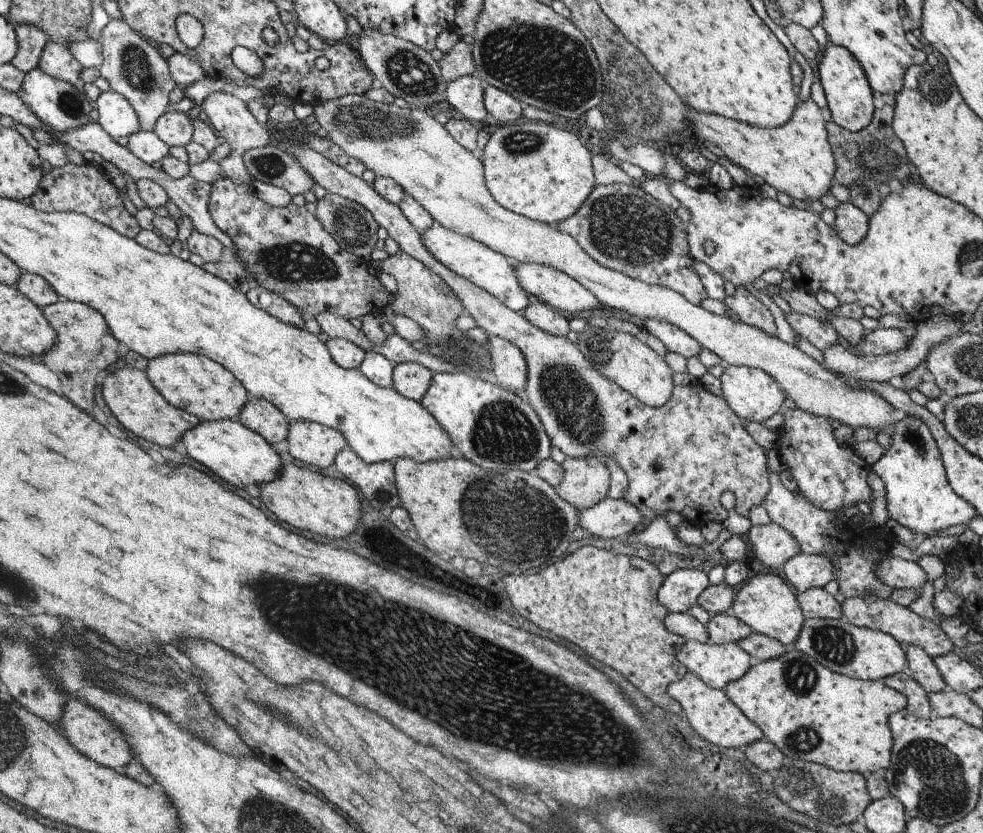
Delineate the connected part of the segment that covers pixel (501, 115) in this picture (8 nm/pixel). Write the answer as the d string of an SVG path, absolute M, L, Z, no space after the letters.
M488 85L483 93L486 110L504 125L513 123L523 114L524 105L507 92Z

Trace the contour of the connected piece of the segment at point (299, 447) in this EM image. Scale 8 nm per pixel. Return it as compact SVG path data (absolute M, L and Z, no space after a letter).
M314 421L290 422L286 439L292 458L320 469L335 464L338 454L349 446L338 429Z

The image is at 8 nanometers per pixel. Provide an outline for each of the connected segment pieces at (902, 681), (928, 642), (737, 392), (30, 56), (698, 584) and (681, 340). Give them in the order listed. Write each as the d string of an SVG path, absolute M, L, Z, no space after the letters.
M896 673L892 676L887 676L882 682L886 683L890 688L896 689L907 698L908 712L911 712L918 718L928 719L934 716L933 708L929 703L929 695L918 684L916 680L910 676L904 676L903 673Z
M860 595L846 597L841 609L843 616L853 625L891 634L900 644L921 646L932 658L962 649L946 636L939 624L920 617L908 607L897 604L890 598L864 598Z
M727 365L719 379L723 399L740 418L764 423L770 416L784 409L781 408L783 407L782 402L786 398L783 390L774 377L762 369L744 365Z
M18 25L17 33L19 51L12 60L12 64L23 73L30 72L38 67L38 63L49 38L36 27L30 25Z
M677 569L664 576L658 600L669 613L687 613L710 586L708 573L698 569Z
M646 319L643 326L650 334L659 338L668 351L677 352L686 358L696 357L702 348L693 336L679 329L674 323L658 319Z

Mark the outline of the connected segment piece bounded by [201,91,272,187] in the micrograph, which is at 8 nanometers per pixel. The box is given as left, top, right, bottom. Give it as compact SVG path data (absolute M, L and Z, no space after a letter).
M215 92L208 96L203 102L202 109L206 112L206 116L210 118L210 124L214 126L214 130L219 136L223 136L224 140L228 142L230 147L230 154L222 159L219 163L224 172L224 176L234 181L237 185L252 186L252 178L250 178L248 171L244 164L244 154L250 149L256 147L267 147L272 142L270 141L270 134L264 124L260 124L258 120L250 113L246 103L241 99L223 92Z

